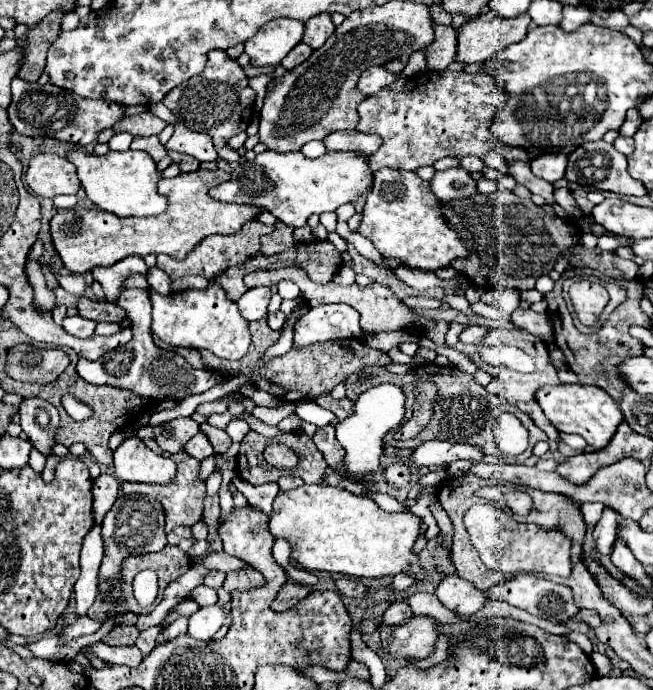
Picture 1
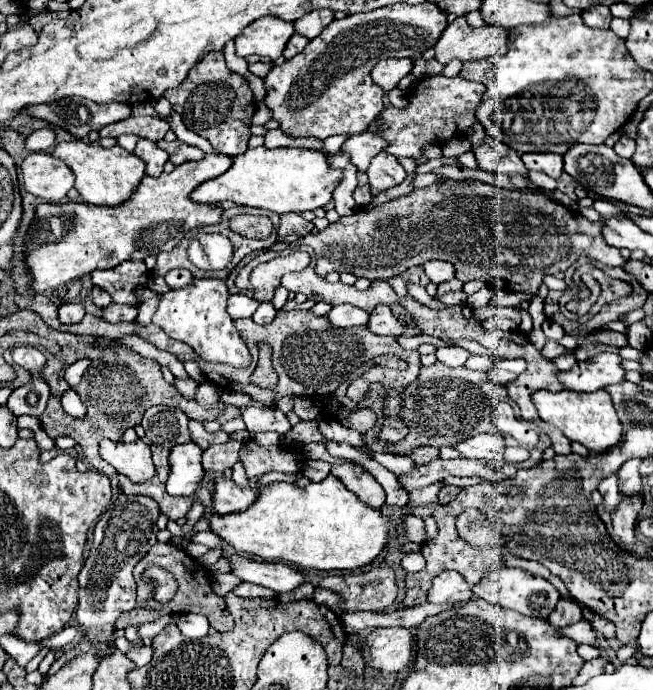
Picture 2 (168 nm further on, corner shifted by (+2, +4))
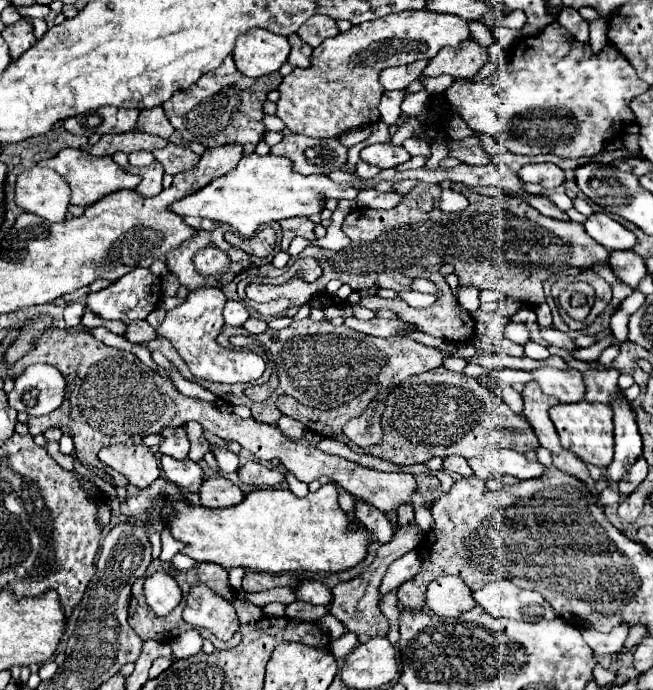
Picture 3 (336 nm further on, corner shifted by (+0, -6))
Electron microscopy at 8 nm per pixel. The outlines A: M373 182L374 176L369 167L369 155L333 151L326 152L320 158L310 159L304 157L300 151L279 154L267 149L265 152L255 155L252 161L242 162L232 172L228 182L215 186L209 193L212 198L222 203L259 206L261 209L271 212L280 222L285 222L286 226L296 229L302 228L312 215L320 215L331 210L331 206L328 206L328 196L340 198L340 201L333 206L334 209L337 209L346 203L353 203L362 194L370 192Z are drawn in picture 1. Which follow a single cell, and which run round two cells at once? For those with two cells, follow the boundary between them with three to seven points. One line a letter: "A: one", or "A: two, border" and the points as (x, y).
A: one

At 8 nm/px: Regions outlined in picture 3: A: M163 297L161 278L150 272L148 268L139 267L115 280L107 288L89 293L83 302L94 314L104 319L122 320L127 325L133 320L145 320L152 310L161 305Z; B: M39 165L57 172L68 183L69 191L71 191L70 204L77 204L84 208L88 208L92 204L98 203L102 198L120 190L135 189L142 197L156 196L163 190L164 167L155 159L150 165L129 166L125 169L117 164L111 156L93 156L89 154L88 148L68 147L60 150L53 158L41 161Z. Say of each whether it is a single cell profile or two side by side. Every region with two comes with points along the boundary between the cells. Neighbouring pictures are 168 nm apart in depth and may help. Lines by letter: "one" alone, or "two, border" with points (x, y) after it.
A: one
B: two, border (126, 171), (140, 176), (140, 181), (135, 188)

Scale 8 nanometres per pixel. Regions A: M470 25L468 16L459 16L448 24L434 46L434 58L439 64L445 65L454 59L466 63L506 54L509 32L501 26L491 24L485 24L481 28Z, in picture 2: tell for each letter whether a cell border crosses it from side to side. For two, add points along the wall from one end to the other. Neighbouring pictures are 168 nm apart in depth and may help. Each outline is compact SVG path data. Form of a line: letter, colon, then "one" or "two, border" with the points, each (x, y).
A: one

